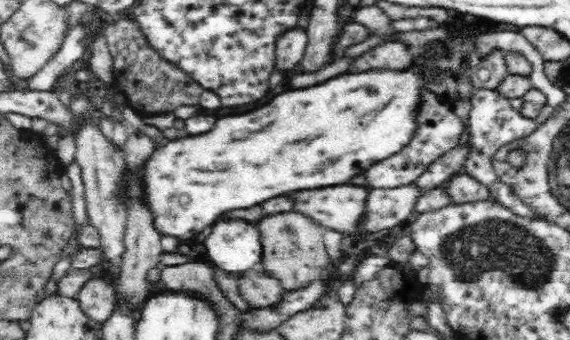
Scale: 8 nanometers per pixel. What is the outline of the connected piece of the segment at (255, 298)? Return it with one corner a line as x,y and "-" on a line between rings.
258,267
238,276
237,281
240,294
251,309
272,307
285,293
277,279
262,275

